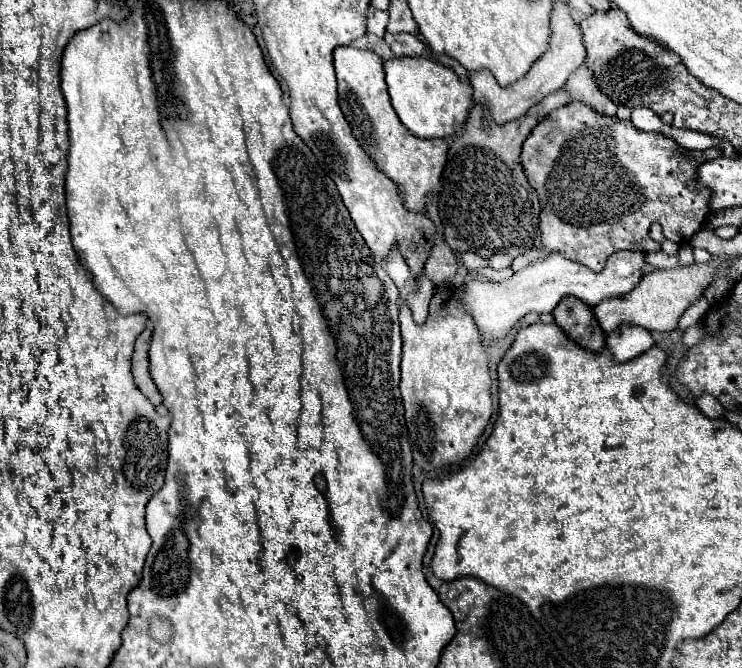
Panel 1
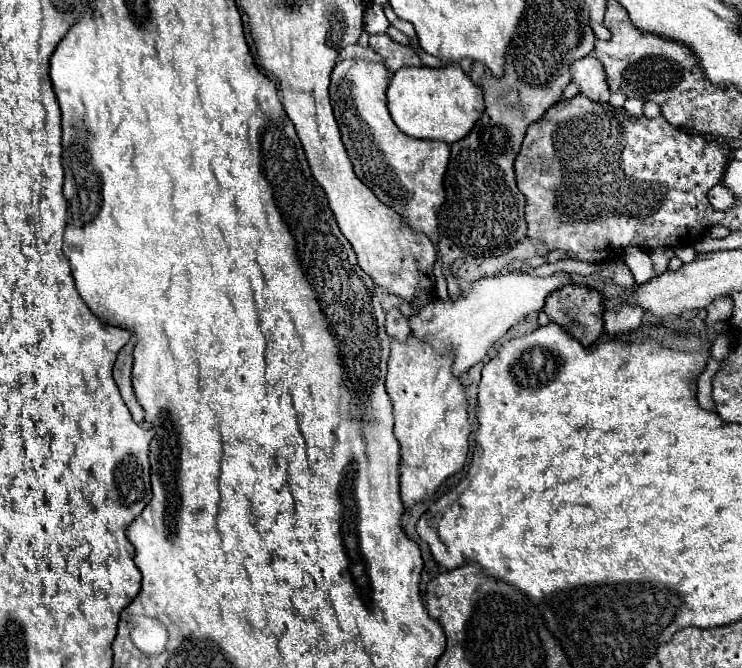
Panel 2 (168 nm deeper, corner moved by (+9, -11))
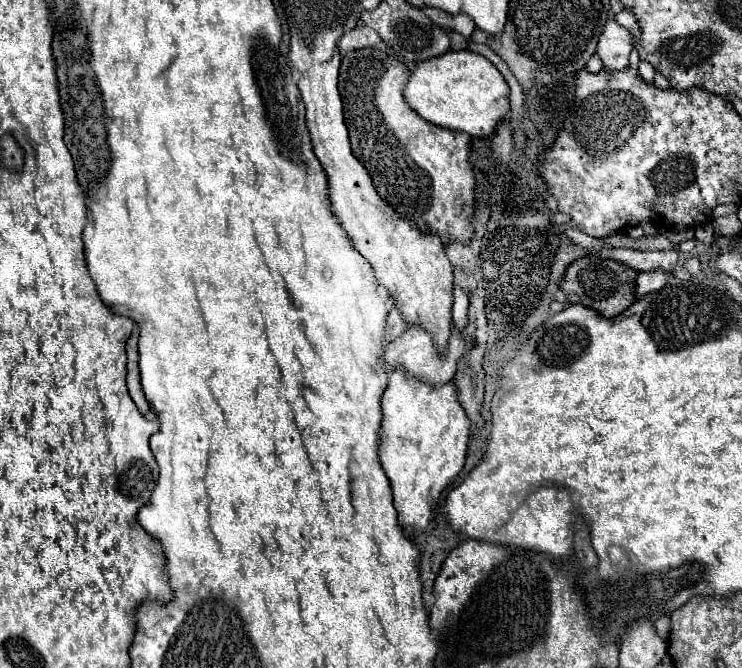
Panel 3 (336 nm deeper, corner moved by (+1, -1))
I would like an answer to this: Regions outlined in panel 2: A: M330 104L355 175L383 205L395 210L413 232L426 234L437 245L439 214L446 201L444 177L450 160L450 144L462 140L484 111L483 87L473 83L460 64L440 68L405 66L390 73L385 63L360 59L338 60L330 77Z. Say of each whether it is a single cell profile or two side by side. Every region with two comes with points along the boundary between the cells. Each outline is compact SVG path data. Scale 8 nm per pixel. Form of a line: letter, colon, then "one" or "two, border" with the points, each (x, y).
A: two, border (391, 74), (385, 94), (387, 111), (395, 125), (407, 135), (444, 141), (449, 145)

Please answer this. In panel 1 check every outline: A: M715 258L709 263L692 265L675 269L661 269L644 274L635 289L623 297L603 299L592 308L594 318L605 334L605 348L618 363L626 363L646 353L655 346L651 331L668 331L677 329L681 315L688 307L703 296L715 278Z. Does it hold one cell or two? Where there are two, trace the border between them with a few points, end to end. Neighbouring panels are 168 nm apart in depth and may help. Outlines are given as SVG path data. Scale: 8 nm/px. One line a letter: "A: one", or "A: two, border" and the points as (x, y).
A: two, border (649, 332), (642, 326), (624, 323), (605, 336)

